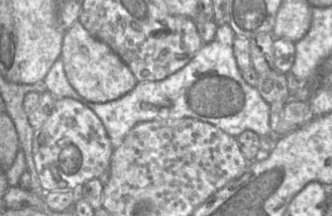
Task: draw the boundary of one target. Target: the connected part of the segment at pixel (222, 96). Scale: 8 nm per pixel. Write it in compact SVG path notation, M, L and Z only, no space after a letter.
M228 23L218 26L214 40L203 44L182 69L160 81L138 82L130 92L109 102L90 102L79 95L66 77L61 58L54 62L43 83L55 98L72 98L89 107L102 121L114 150L137 123L193 118L210 123L235 138L246 130L255 132L261 138L255 161L262 161L269 157L276 144L270 136L270 104L243 79L233 52L234 38Z

